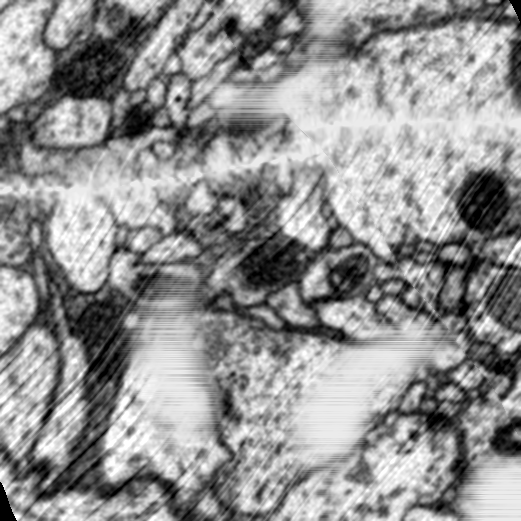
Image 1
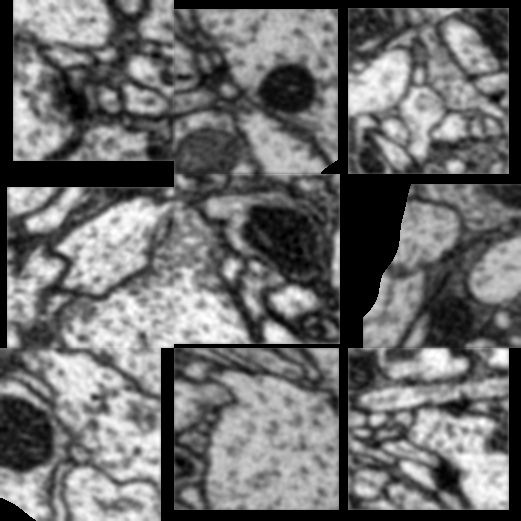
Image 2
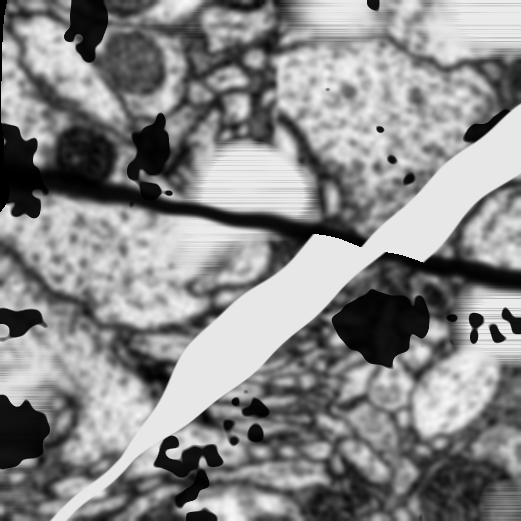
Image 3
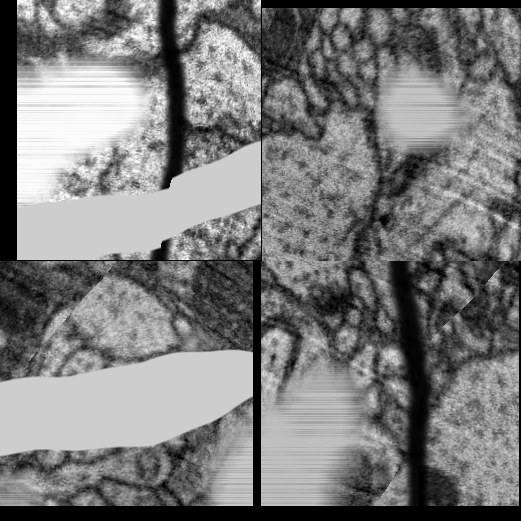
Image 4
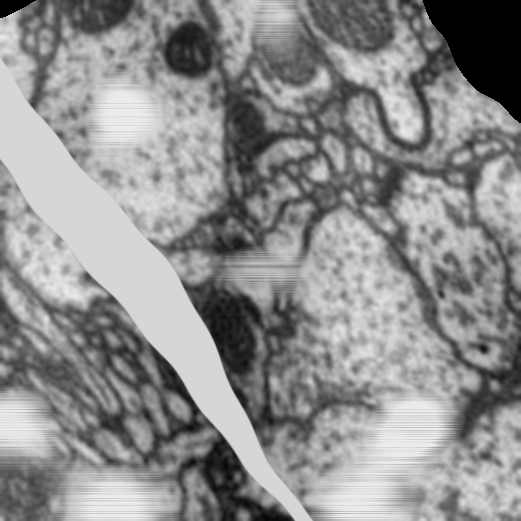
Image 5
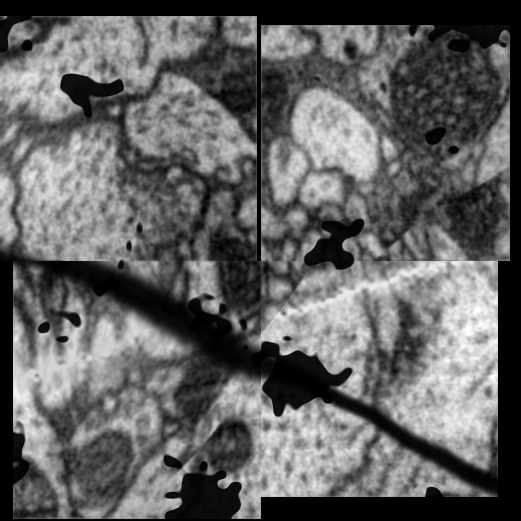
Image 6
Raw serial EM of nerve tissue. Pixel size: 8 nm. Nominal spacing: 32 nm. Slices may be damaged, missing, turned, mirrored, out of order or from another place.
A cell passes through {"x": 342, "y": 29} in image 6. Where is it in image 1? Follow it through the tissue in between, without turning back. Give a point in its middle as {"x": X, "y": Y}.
{"x": 5, "y": 305}

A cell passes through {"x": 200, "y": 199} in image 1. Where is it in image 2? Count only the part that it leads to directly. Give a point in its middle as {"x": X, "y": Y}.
{"x": 456, "y": 167}

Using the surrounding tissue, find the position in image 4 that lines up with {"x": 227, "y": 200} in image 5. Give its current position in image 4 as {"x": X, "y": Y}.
{"x": 462, "y": 361}

